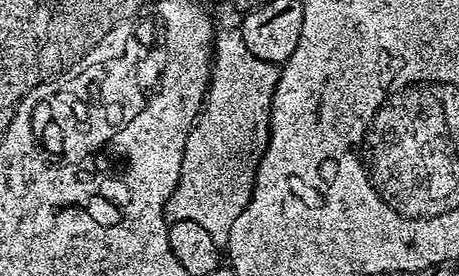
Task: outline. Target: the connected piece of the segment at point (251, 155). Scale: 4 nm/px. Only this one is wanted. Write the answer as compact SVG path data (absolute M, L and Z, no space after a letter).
M240 29L216 31L209 91L187 136L179 184L165 205L165 216L170 223L195 220L217 246L228 247L231 224L235 224L239 212L247 208L257 165L269 142L269 109L278 73L274 63L259 60L259 56L243 44Z

